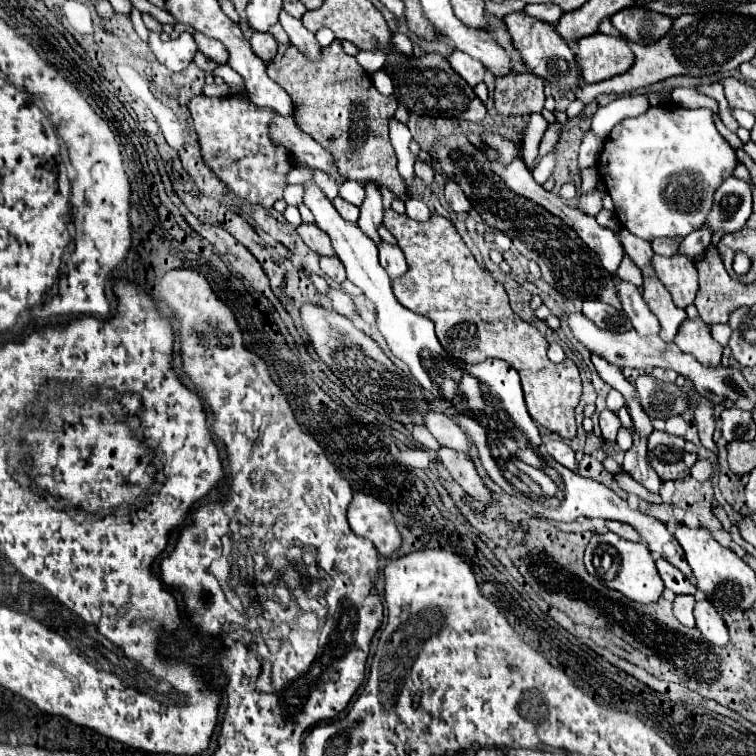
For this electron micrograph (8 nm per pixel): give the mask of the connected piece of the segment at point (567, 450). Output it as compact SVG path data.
M546 442L544 446L546 446L548 454L550 454L556 462L560 462L560 464L566 466L566 468L570 468L572 472L578 470L578 464L576 464L576 458L574 458L574 450L572 450L566 442Z

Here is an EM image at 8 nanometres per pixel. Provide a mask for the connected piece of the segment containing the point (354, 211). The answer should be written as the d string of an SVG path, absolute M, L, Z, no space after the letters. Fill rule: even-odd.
M336 196L336 198L332 200L332 204L334 204L334 208L340 212L340 216L342 216L344 220L348 220L348 222L356 222L356 220L358 220L360 210L358 210L354 204L346 202L346 200L340 198L340 196Z

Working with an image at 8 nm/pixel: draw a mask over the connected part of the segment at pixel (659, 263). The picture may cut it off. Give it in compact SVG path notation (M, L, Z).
M654 256L652 266L660 278L660 282L666 286L666 290L672 294L672 300L676 306L686 308L694 302L694 296L698 292L698 272L694 268L694 262L686 256Z

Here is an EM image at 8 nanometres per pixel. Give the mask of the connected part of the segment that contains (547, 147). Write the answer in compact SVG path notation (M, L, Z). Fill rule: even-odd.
M552 122L552 124L548 124L548 128L546 128L546 132L544 132L544 136L542 136L542 140L539 145L538 158L529 168L531 172L538 165L542 156L546 156L546 154L556 146L556 142L558 142L558 138L560 138L560 132L562 132L562 124L560 124L560 122Z

